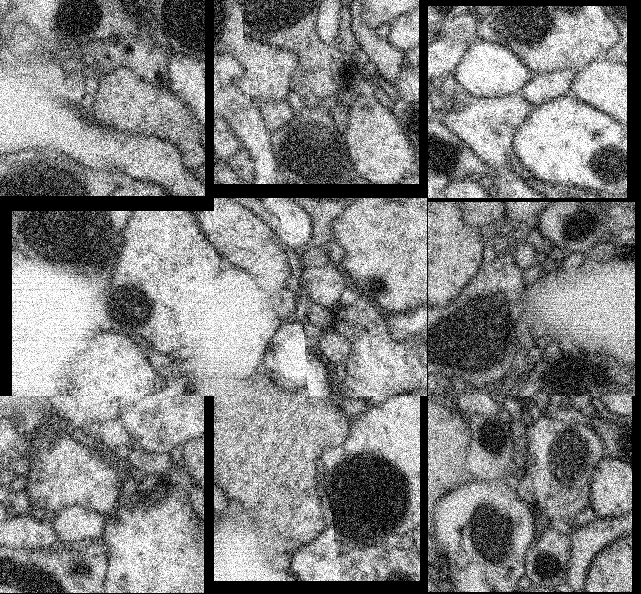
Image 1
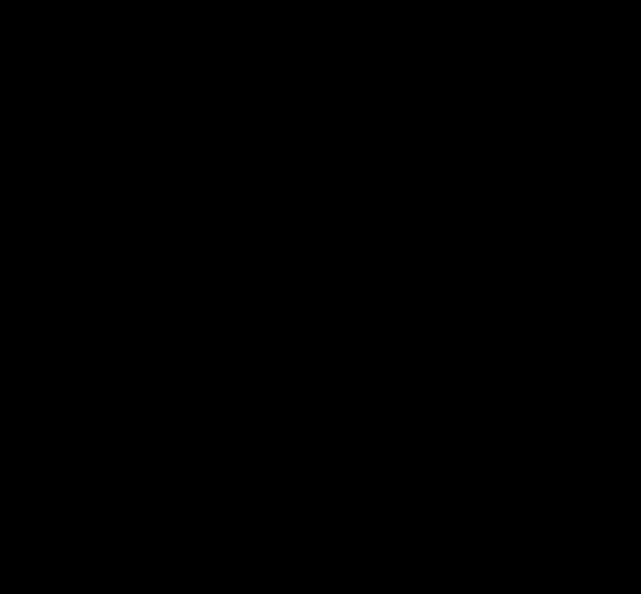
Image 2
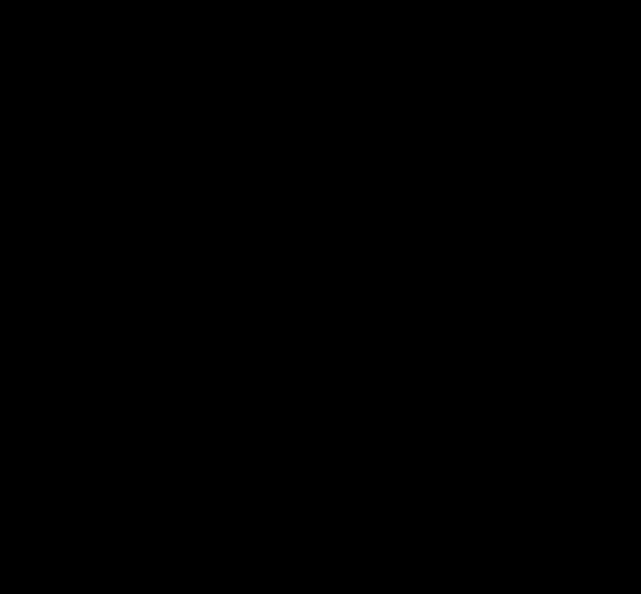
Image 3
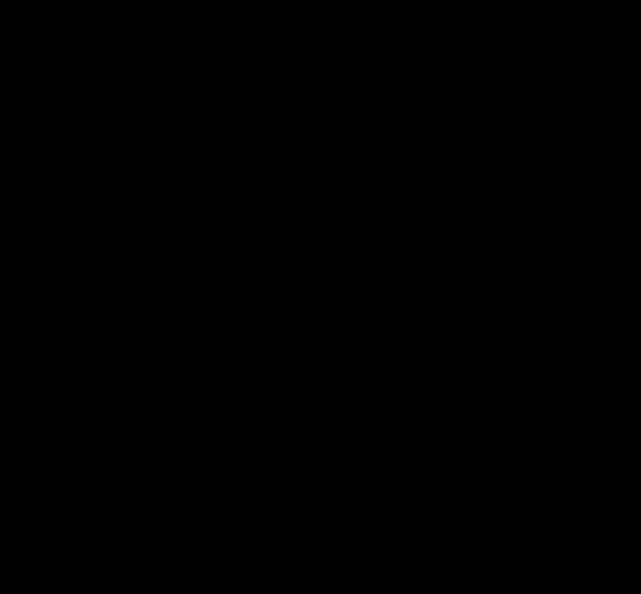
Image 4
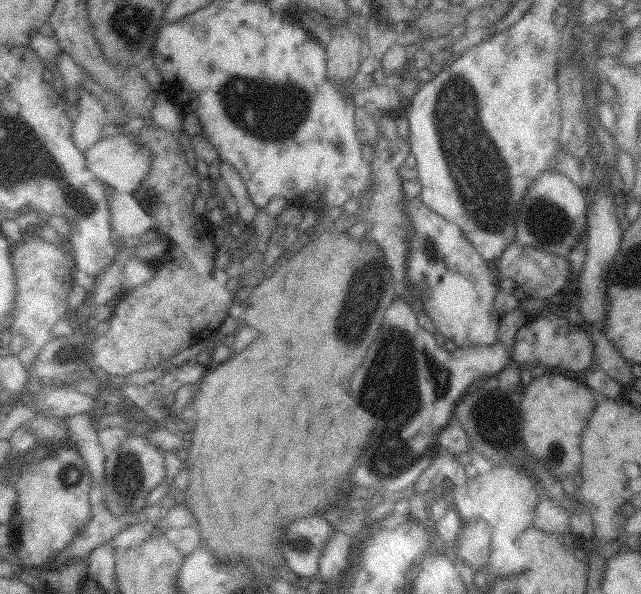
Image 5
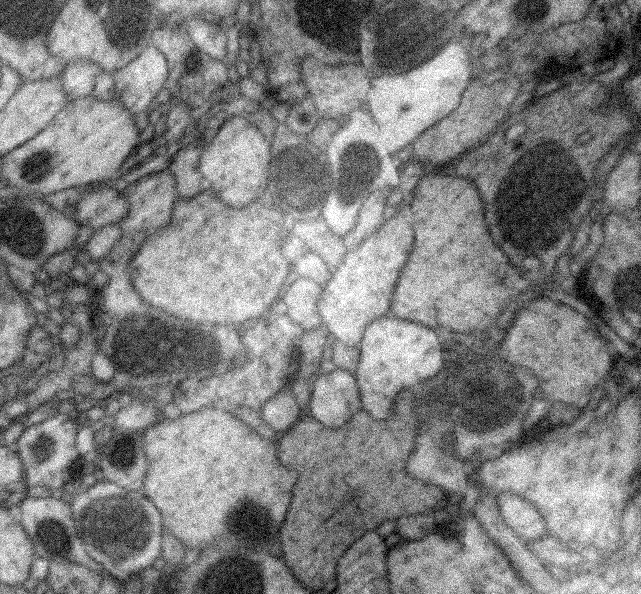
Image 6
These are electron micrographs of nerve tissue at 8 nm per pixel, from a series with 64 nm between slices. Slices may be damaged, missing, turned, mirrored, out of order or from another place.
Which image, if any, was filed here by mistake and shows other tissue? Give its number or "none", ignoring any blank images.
5

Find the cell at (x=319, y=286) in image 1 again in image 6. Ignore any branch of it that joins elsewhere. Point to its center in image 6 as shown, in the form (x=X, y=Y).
(x=301, y=303)

